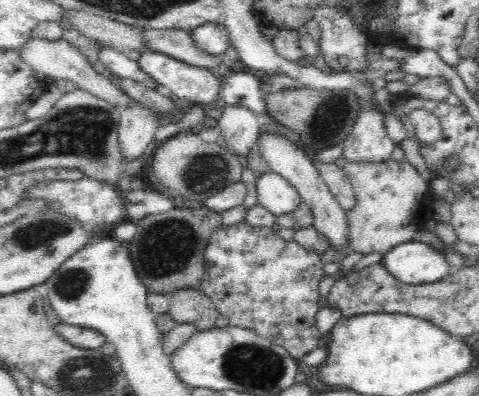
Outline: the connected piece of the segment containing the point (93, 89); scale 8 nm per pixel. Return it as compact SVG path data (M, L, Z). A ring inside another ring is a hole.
M30 36L18 50L20 59L26 62L34 71L39 72L44 78L70 79L70 81L74 81L78 89L89 91L92 95L116 105L119 109L127 106L130 101L128 94L114 87L109 79L98 75L88 63L88 60L63 37L45 40Z

